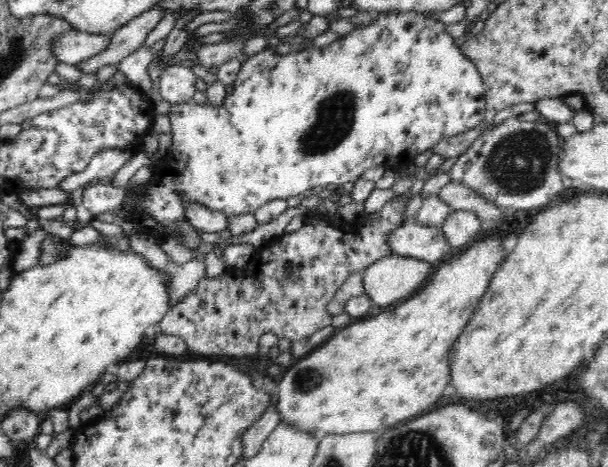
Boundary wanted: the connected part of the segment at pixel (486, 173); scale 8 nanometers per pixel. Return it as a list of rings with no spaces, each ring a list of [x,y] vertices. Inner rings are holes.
[[[509,117],[495,127],[485,128],[448,170],[454,183],[475,191],[487,202],[504,209],[532,210],[546,208],[562,190],[559,172],[560,140],[555,126],[543,119],[519,120]]]

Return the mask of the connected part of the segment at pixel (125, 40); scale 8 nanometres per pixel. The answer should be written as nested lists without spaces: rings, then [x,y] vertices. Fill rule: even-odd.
[[[159,4],[142,12],[140,16],[136,16],[128,24],[121,26],[115,33],[109,34],[112,37],[110,37],[108,48],[102,54],[94,55],[94,58],[90,58],[86,62],[80,62],[78,69],[84,74],[90,74],[100,71],[104,66],[116,65],[121,62],[126,56],[143,46],[147,34],[163,17],[163,8]]]

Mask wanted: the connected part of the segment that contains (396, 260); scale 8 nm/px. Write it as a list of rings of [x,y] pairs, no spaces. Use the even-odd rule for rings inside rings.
[[[390,254],[367,266],[360,274],[367,297],[376,306],[390,307],[412,296],[426,284],[435,266],[412,257]]]

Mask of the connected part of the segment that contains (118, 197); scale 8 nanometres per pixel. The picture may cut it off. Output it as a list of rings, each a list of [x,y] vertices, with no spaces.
[[[112,185],[85,186],[82,194],[82,204],[95,218],[98,214],[112,212],[122,207],[124,202],[124,188],[115,188]]]

